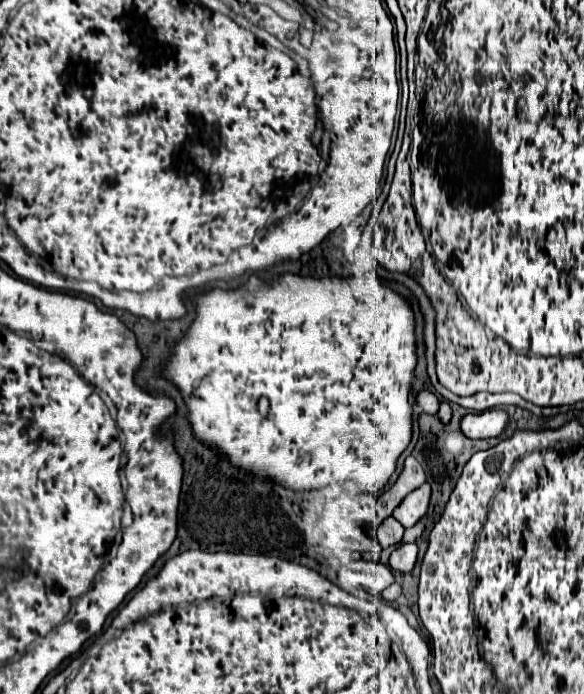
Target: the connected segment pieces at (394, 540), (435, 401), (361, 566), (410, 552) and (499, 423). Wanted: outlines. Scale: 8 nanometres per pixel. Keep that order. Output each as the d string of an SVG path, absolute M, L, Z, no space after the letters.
M387 518L387 522L383 522L379 528L373 528L373 536L381 542L383 548L395 546L401 542L405 528L399 526L399 522L395 522L395 518Z
M423 390L423 392L419 392L419 396L417 396L417 402L419 402L419 406L423 408L423 412L427 412L427 414L437 414L439 412L439 398L433 394L433 392L429 392L429 390Z
M359 560L353 566L339 566L337 576L343 588L347 590L361 588L373 596L381 596L381 592L395 582L395 576L389 566L365 560Z
M399 544L399 548L389 558L389 566L399 572L411 572L415 568L417 556L419 556L417 544Z
M495 408L479 414L467 414L461 420L461 430L467 438L497 438L509 424L509 412Z

